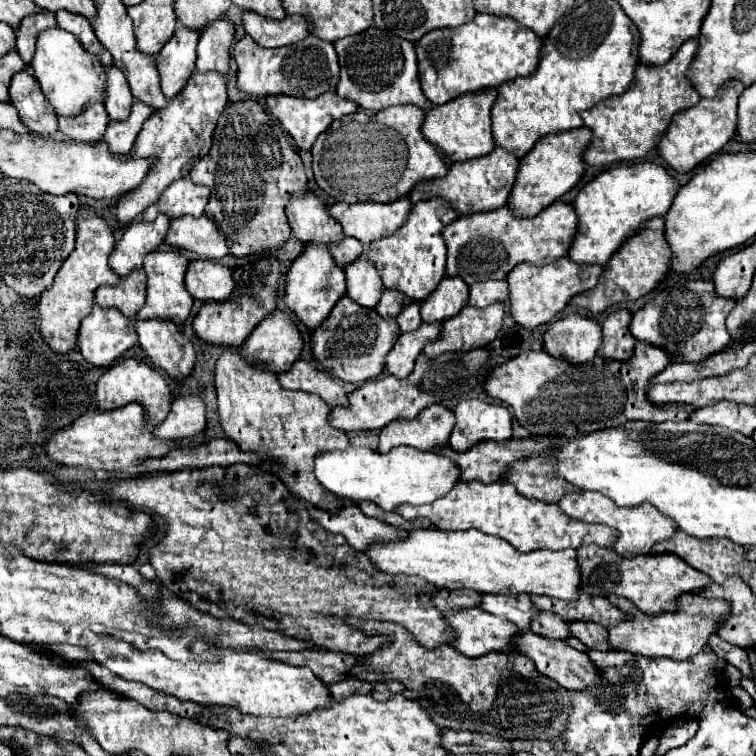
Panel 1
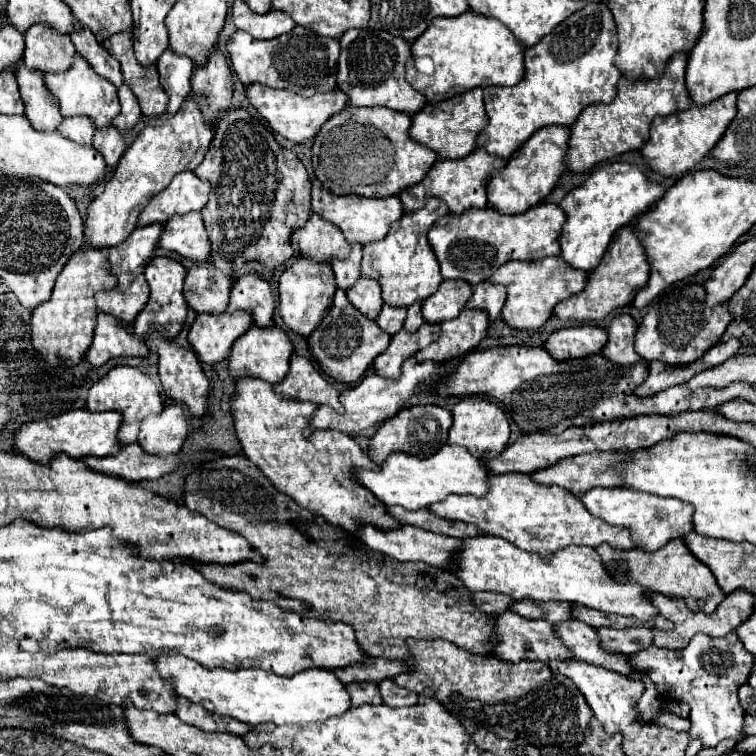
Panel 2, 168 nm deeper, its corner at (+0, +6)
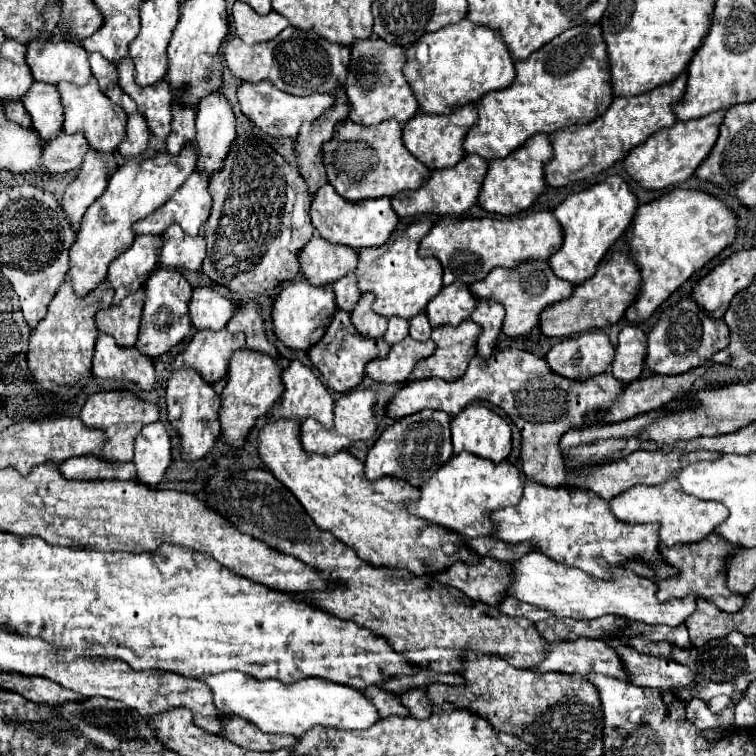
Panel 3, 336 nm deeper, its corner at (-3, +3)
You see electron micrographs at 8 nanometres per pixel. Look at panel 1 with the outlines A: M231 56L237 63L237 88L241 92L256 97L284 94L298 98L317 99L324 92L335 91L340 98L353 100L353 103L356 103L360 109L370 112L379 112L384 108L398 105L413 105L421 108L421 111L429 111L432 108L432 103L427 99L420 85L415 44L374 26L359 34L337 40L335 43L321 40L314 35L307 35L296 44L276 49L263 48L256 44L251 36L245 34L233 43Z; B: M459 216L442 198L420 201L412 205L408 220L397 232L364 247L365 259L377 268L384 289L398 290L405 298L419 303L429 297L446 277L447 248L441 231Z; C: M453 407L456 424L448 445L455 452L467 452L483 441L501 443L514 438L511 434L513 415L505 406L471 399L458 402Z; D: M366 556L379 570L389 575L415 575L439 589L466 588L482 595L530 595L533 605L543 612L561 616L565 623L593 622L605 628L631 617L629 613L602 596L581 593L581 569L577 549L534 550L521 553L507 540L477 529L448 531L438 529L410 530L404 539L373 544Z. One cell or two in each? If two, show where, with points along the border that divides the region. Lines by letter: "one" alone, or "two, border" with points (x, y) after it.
A: two, border (334, 43), (333, 46), (339, 66), (339, 76), (334, 90)
B: one
C: one
D: two, border (581, 593), (575, 602), (565, 602), (562, 599), (553, 598), (548, 595), (530, 595)

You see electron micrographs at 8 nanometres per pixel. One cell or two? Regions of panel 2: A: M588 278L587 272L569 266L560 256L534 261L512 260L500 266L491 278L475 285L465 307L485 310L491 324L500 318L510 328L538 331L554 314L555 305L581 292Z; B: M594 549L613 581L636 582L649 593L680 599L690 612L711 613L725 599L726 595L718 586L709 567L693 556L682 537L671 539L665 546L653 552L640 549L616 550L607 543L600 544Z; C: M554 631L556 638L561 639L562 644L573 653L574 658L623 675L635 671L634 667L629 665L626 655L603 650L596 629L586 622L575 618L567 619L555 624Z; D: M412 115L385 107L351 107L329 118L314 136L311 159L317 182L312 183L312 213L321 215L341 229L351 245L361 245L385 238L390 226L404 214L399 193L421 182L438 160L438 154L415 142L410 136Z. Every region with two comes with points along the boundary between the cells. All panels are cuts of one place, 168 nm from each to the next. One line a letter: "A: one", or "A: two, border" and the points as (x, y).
A: two, border (488, 279), (502, 284), (506, 289), (506, 299), (499, 317)
B: one
C: one
D: two, border (317, 182), (338, 195), (355, 194), (367, 197), (398, 195)

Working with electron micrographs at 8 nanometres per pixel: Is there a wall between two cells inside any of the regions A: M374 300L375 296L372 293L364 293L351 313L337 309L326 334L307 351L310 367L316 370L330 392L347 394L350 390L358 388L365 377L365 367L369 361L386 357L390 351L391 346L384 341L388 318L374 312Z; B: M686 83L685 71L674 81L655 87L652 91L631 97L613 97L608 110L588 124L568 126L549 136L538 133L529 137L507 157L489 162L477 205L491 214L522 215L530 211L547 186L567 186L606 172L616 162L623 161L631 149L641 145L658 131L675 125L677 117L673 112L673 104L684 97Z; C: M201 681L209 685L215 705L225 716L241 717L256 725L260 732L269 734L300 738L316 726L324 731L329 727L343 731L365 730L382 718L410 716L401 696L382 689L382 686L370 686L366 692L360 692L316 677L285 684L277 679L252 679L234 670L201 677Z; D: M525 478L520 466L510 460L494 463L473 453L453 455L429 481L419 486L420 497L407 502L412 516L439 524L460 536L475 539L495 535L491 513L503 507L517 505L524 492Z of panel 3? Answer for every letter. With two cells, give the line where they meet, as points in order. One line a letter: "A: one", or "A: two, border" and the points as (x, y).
A: two, border (351, 313), (351, 323), (363, 336), (383, 338)
B: two, border (549, 136), (551, 156), (543, 165), (543, 179), (546, 186)
C: two, border (364, 692), (363, 695), (382, 717)
D: one

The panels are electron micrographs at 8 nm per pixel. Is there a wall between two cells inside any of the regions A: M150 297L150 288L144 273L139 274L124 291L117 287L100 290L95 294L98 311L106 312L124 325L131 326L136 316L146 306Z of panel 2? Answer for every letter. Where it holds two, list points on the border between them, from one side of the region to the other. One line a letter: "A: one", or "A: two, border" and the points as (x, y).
A: one

